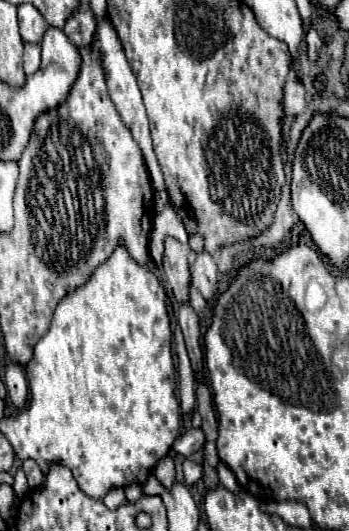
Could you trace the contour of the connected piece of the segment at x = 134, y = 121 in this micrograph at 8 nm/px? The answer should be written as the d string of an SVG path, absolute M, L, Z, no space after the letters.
M96 16L96 32L94 36L100 36L100 52L104 54L102 56L102 68L104 68L104 78L106 78L106 84L108 84L108 92L110 92L110 98L114 100L114 106L122 118L122 122L130 128L132 132L132 138L138 142L140 150L142 150L142 156L144 156L144 162L146 162L146 168L148 168L148 174L150 174L150 182L152 182L152 188L156 192L164 190L164 176L162 176L162 170L158 166L158 160L156 160L156 154L154 154L154 148L152 148L152 138L150 138L150 128L148 128L148 116L146 116L146 108L144 108L144 102L142 102L142 94L140 94L140 88L136 84L136 76L124 56L124 50L122 50L122 44L118 40L118 34L114 30L114 26L110 26L110 22L106 18L98 18Z

